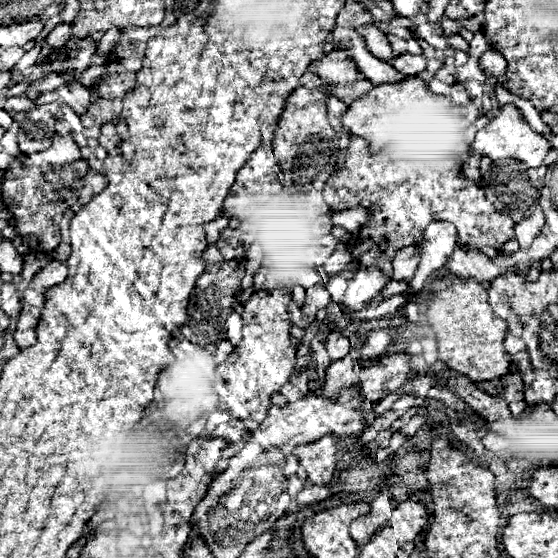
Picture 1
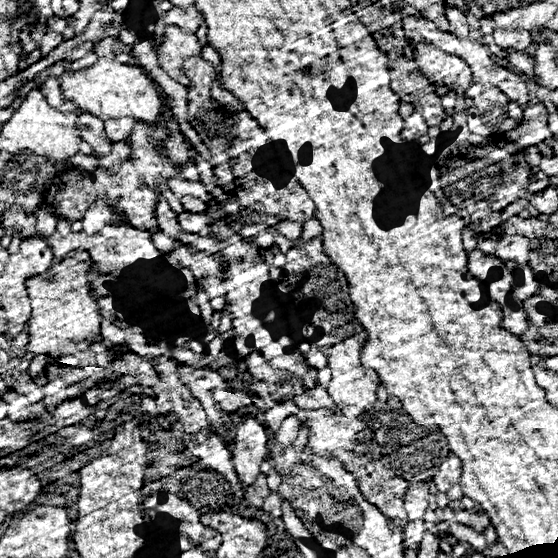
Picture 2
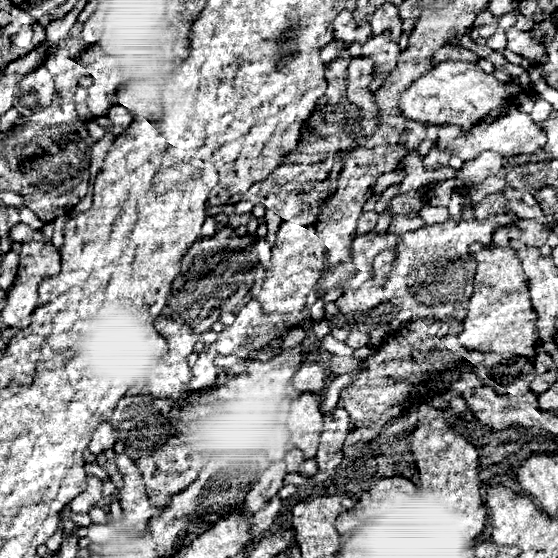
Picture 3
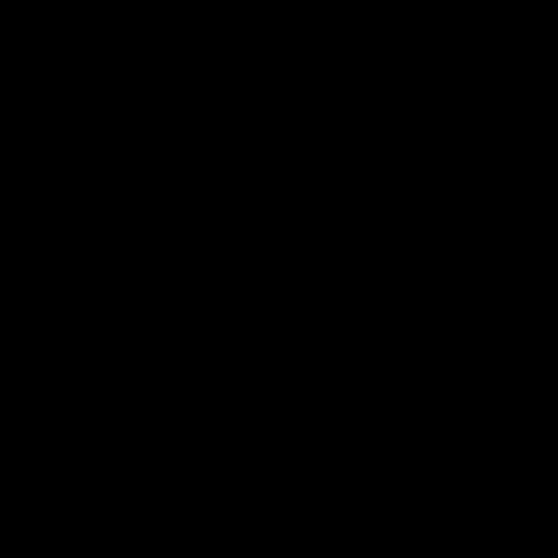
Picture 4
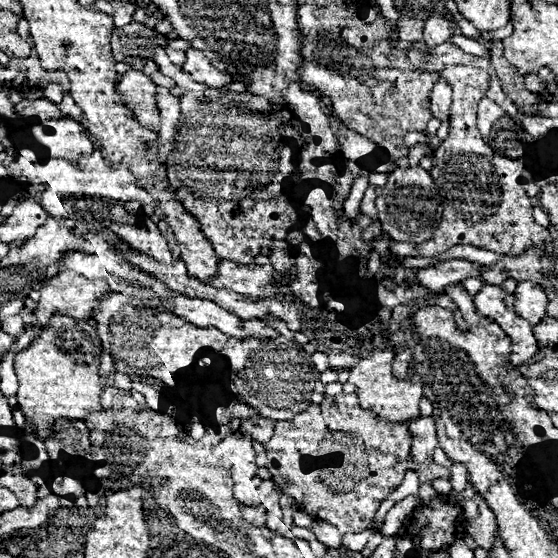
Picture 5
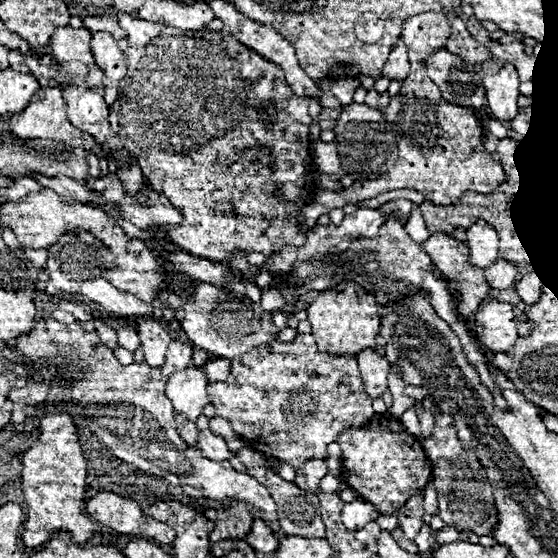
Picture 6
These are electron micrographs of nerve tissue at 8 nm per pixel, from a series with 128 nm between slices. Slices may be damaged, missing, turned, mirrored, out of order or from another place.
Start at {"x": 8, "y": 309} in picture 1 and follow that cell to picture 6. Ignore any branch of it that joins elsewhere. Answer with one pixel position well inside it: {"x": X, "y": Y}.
{"x": 482, "y": 241}

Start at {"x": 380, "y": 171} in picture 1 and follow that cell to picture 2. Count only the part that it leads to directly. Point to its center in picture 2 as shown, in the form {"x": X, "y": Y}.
{"x": 132, "y": 186}

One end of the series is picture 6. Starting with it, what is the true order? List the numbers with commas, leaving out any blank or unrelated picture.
6, 5, 3, 2, 1

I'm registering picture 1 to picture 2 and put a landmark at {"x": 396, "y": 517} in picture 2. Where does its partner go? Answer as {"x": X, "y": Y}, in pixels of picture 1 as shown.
{"x": 176, "y": 520}

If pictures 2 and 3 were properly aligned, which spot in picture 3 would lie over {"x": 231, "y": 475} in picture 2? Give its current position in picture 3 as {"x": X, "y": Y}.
{"x": 321, "y": 453}

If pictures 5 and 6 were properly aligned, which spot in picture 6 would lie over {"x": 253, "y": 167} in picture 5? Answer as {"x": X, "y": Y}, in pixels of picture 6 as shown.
{"x": 207, "y": 110}

